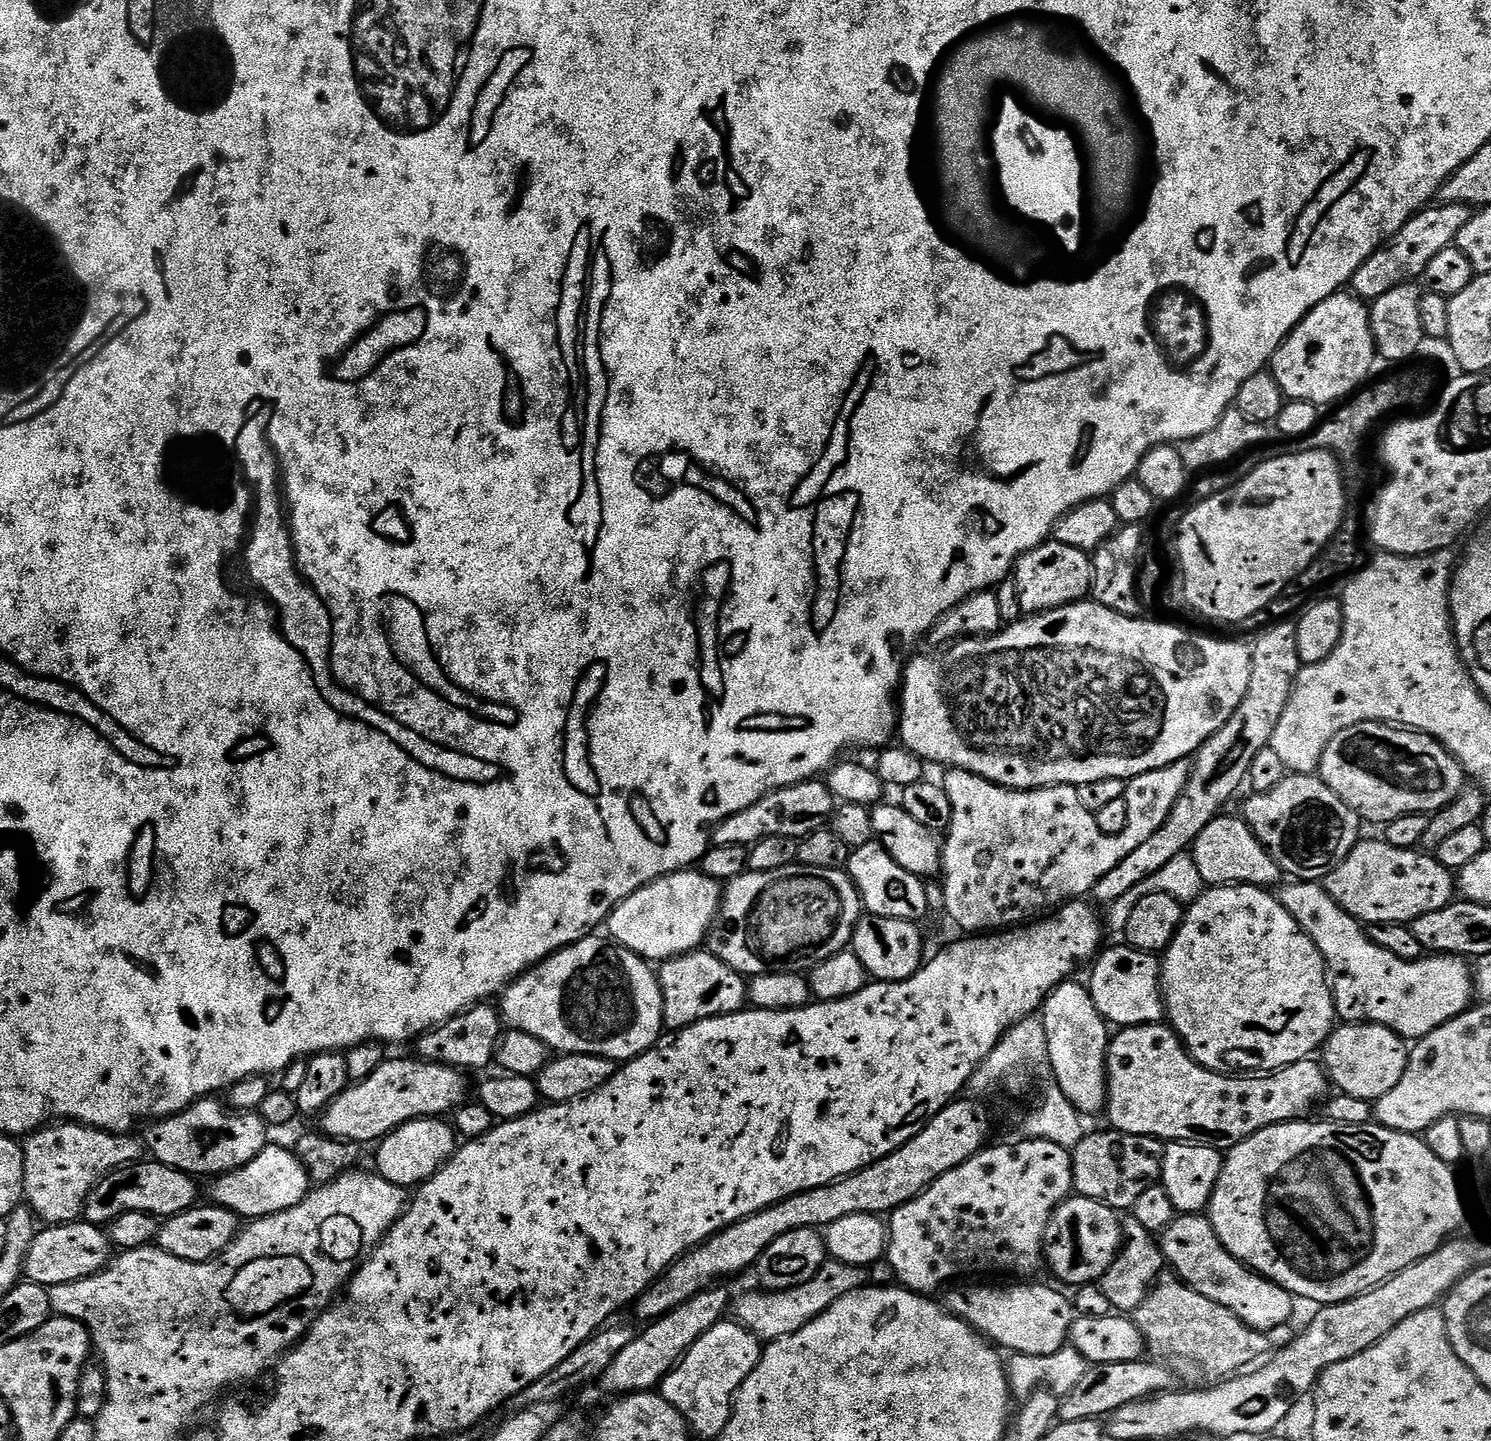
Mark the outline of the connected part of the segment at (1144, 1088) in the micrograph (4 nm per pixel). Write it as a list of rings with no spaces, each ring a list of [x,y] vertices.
[[[1167,1023],[1158,1024],[1139,1024],[1136,1028],[1121,1027],[1120,1032],[1111,1037],[1108,1046],[1108,1102],[1106,1105],[1106,1117],[1113,1129],[1124,1133],[1125,1136],[1153,1136],[1161,1142],[1183,1142],[1186,1144],[1205,1144],[1211,1148],[1227,1150],[1236,1144],[1241,1144],[1246,1138],[1250,1138],[1254,1134],[1258,1134],[1264,1128],[1268,1128],[1271,1124],[1286,1124],[1289,1122],[1299,1121],[1320,1099],[1323,1101],[1329,1095],[1330,1081],[1327,1072],[1324,1071],[1323,1063],[1317,1062],[1315,1059],[1309,1058],[1299,1060],[1293,1064],[1287,1064],[1284,1068],[1277,1068],[1274,1072],[1267,1074],[1252,1074],[1249,1080],[1243,1080],[1240,1076],[1224,1076],[1223,1071],[1212,1072],[1208,1068],[1204,1068],[1193,1056],[1188,1053],[1184,1043],[1180,1040],[1180,1036]]]

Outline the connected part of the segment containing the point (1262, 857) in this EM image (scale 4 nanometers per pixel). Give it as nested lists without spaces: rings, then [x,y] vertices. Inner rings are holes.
[[[1221,814],[1215,816],[1198,834],[1198,838],[1192,843],[1190,849],[1192,860],[1198,866],[1198,874],[1202,874],[1205,885],[1208,886],[1232,886],[1238,884],[1254,884],[1257,886],[1279,885],[1282,873],[1274,858],[1258,842],[1258,838],[1248,829],[1248,823],[1239,815],[1228,816]]]

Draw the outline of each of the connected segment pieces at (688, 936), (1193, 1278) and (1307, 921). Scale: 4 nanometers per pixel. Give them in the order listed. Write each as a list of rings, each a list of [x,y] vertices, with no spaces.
[[[699,870],[671,872],[670,875],[658,878],[642,886],[642,890],[626,897],[608,916],[607,935],[621,948],[629,948],[631,952],[644,957],[649,962],[673,960],[675,956],[685,956],[688,952],[697,951],[705,943],[708,929],[711,928],[717,912],[720,911],[721,899],[721,881],[712,880]]]
[[[1180,1214],[1170,1222],[1170,1226],[1159,1237],[1160,1249],[1171,1271],[1179,1276],[1198,1294],[1206,1294],[1210,1302],[1226,1306],[1230,1314],[1238,1314],[1246,1326],[1265,1334],[1272,1334],[1292,1316],[1292,1293],[1278,1286],[1258,1272],[1253,1272],[1247,1264],[1235,1260],[1222,1246],[1218,1234],[1212,1228],[1212,1221],[1204,1214]]]
[[[1292,882],[1289,885],[1289,888],[1279,889],[1280,905],[1296,919],[1298,926],[1322,954],[1332,989],[1332,1001],[1336,1003],[1336,1014],[1341,1021],[1350,1024],[1381,1024],[1403,1036],[1405,1041],[1415,1042],[1473,1007],[1474,968],[1465,957],[1432,954],[1419,960],[1398,958],[1390,954],[1390,950],[1369,940],[1360,921],[1332,901],[1323,883]]]

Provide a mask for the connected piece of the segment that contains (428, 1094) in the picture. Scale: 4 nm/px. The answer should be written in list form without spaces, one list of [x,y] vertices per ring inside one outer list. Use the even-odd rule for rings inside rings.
[[[419,1058],[411,1059],[385,1059],[384,1064],[378,1066],[378,1070],[374,1070],[374,1074],[370,1074],[370,1078],[355,1081],[338,1098],[334,1098],[334,1102],[330,1102],[330,1106],[324,1109],[319,1117],[319,1120],[321,1119],[319,1127],[322,1129],[323,1135],[363,1146],[363,1144],[370,1143],[371,1140],[373,1142],[383,1140],[395,1128],[411,1120],[447,1117],[449,1114],[455,1113],[456,1109],[469,1099],[468,1084],[464,1081],[465,1073],[461,1069],[451,1068],[445,1064],[429,1064],[427,1060]]]

